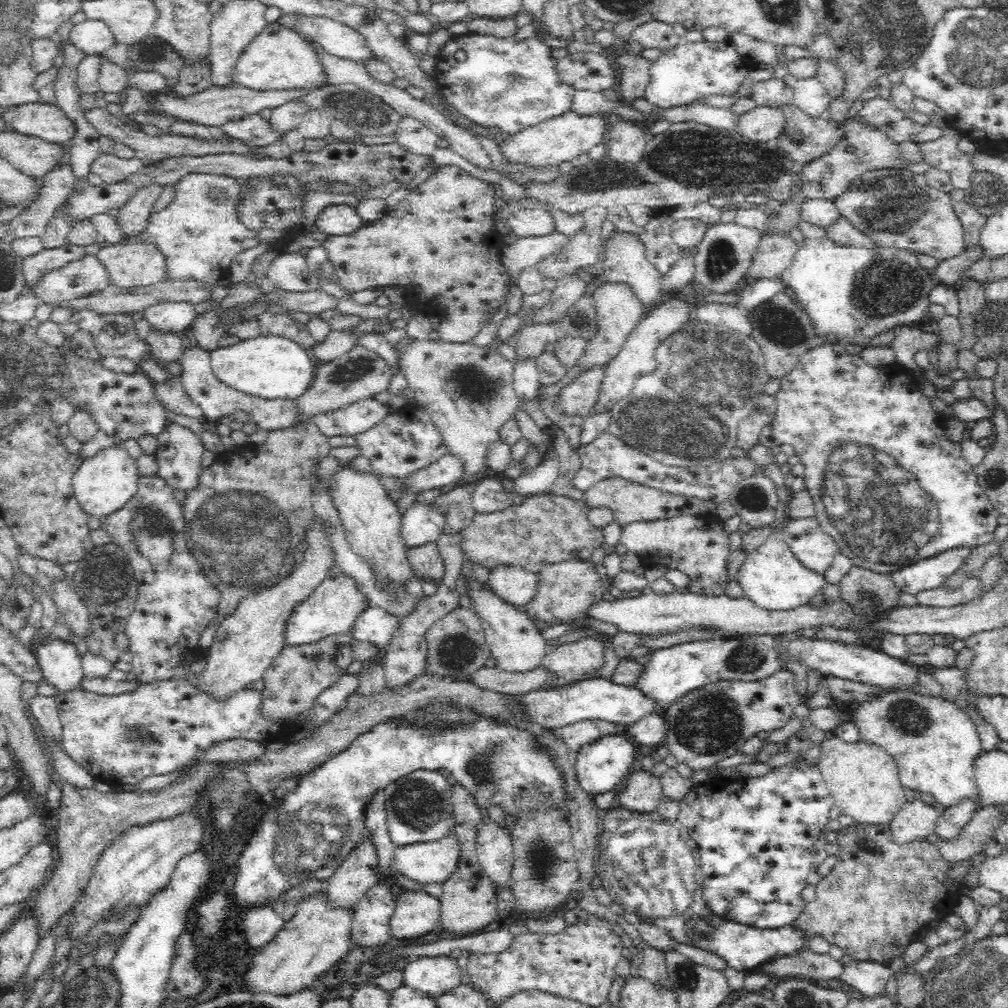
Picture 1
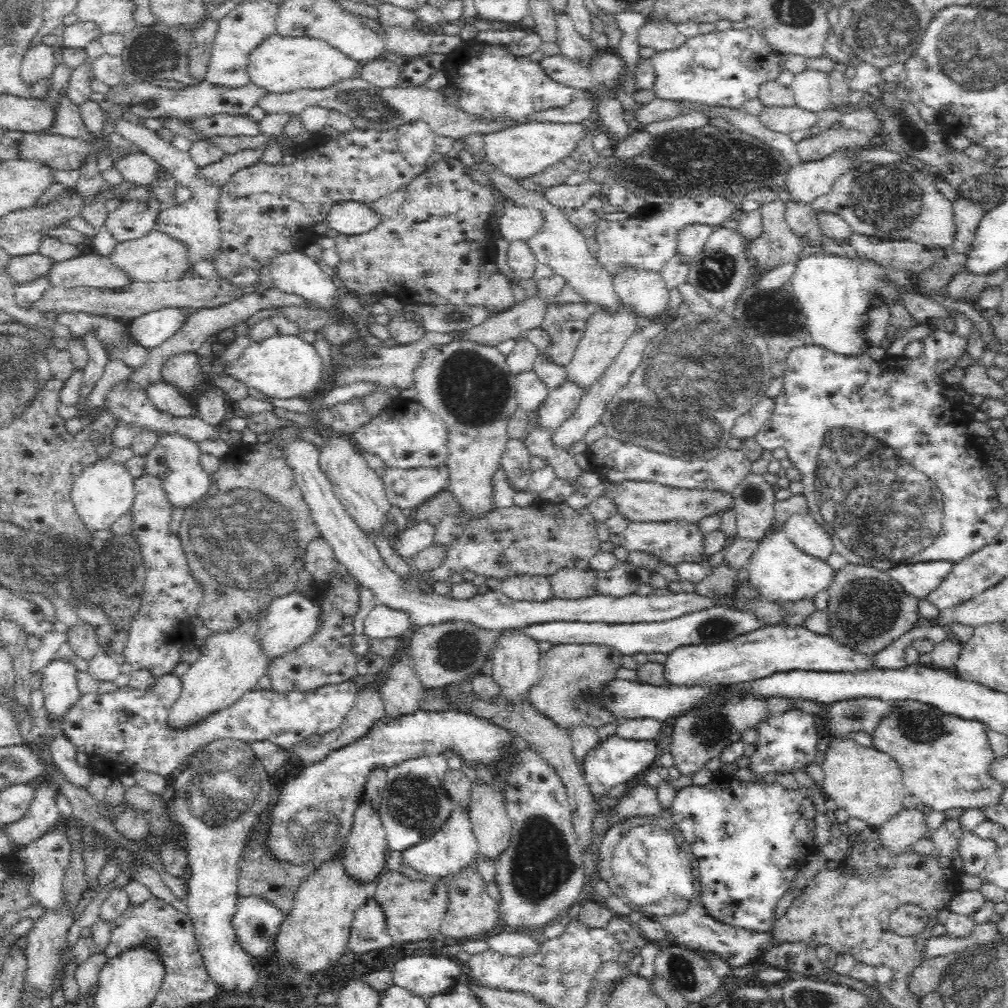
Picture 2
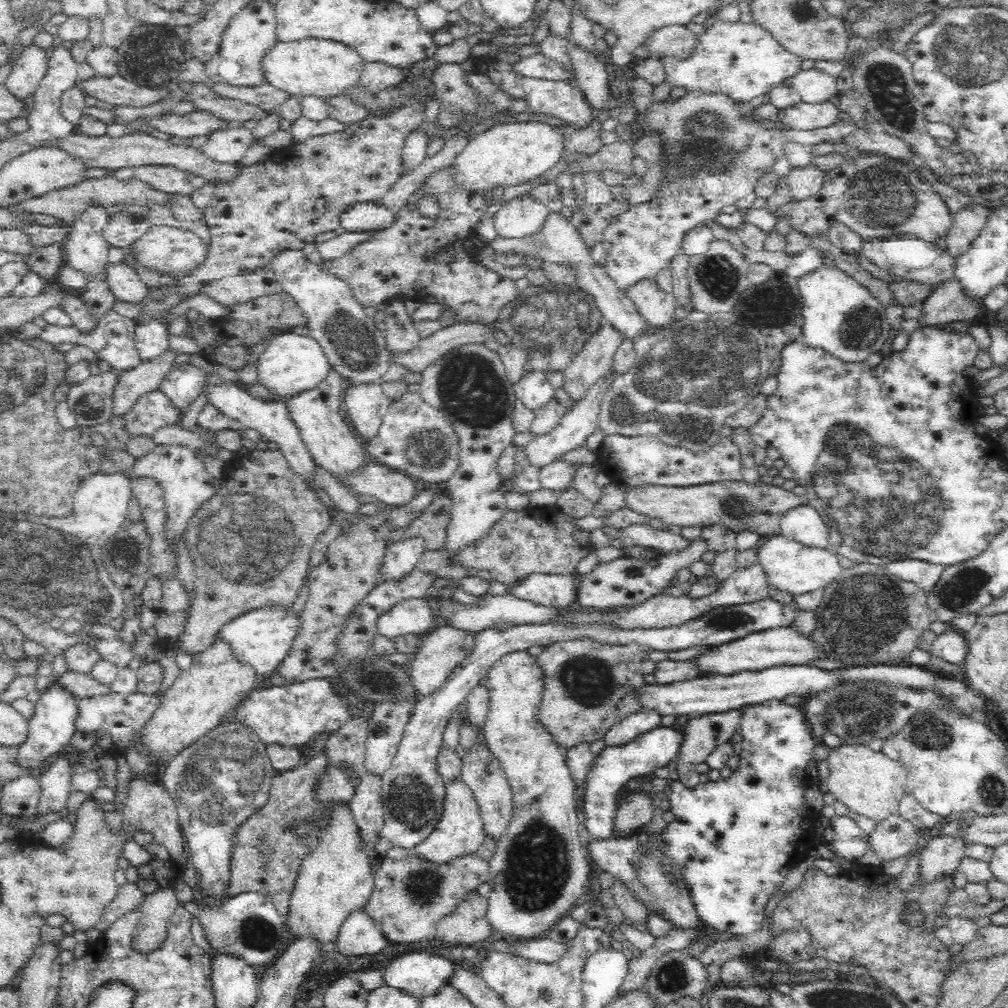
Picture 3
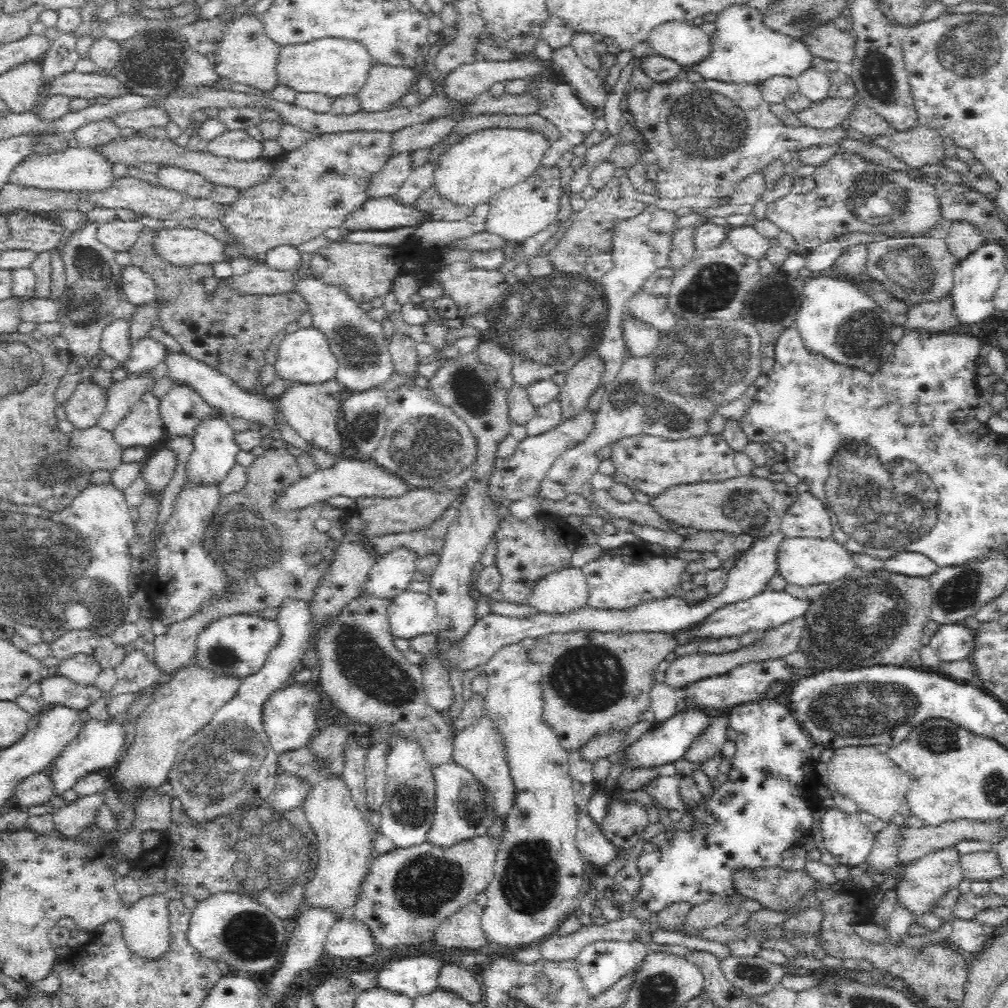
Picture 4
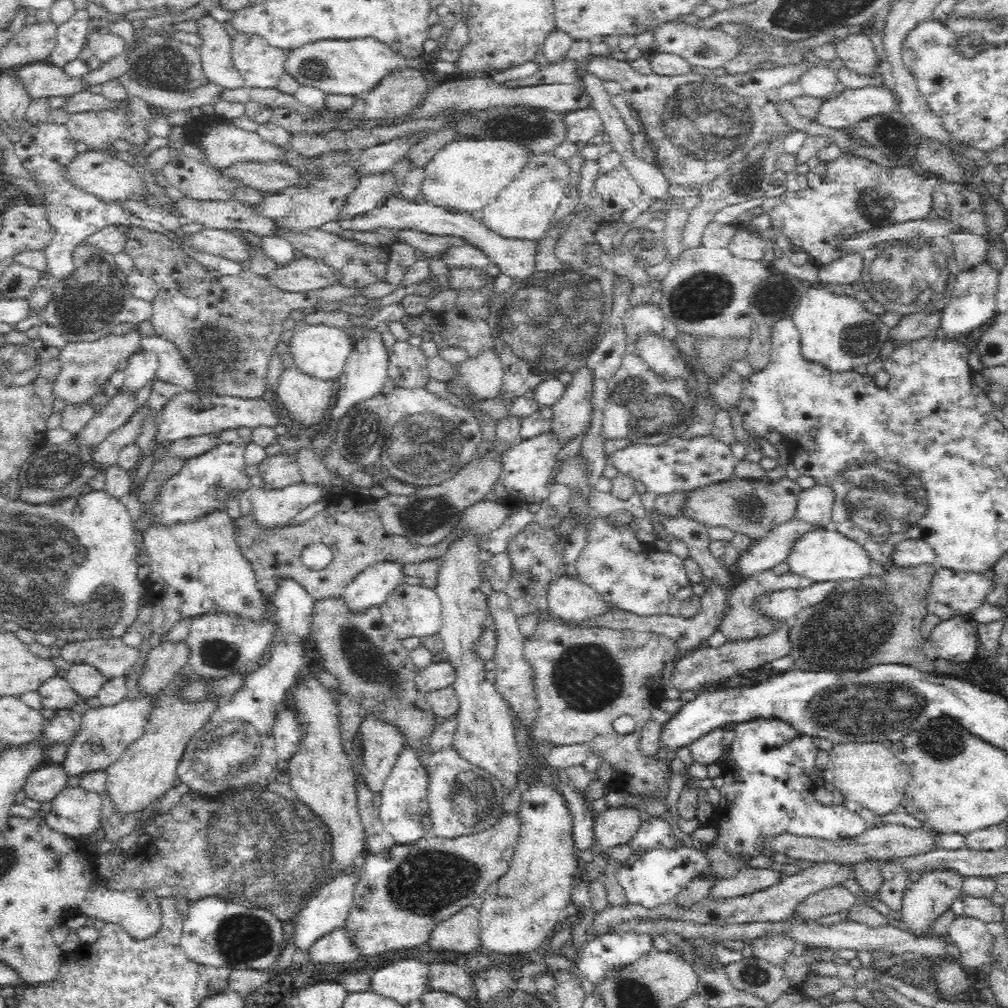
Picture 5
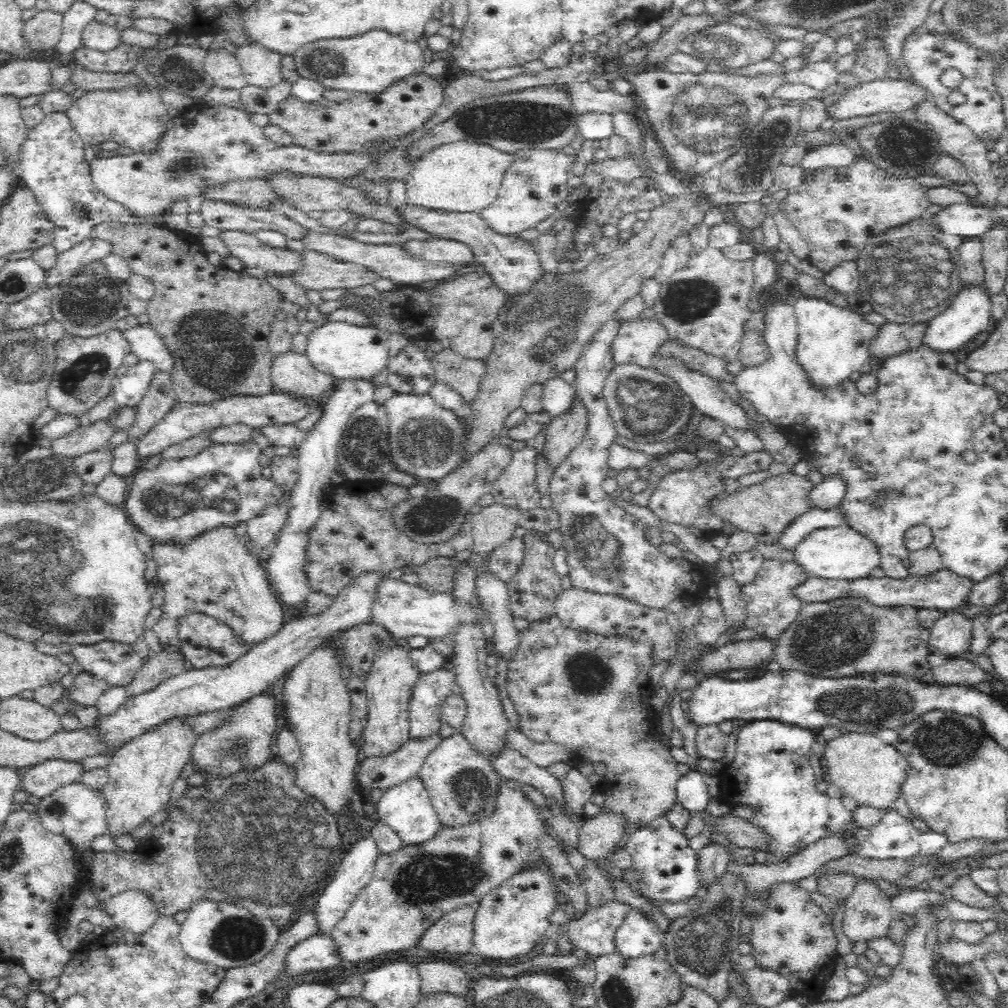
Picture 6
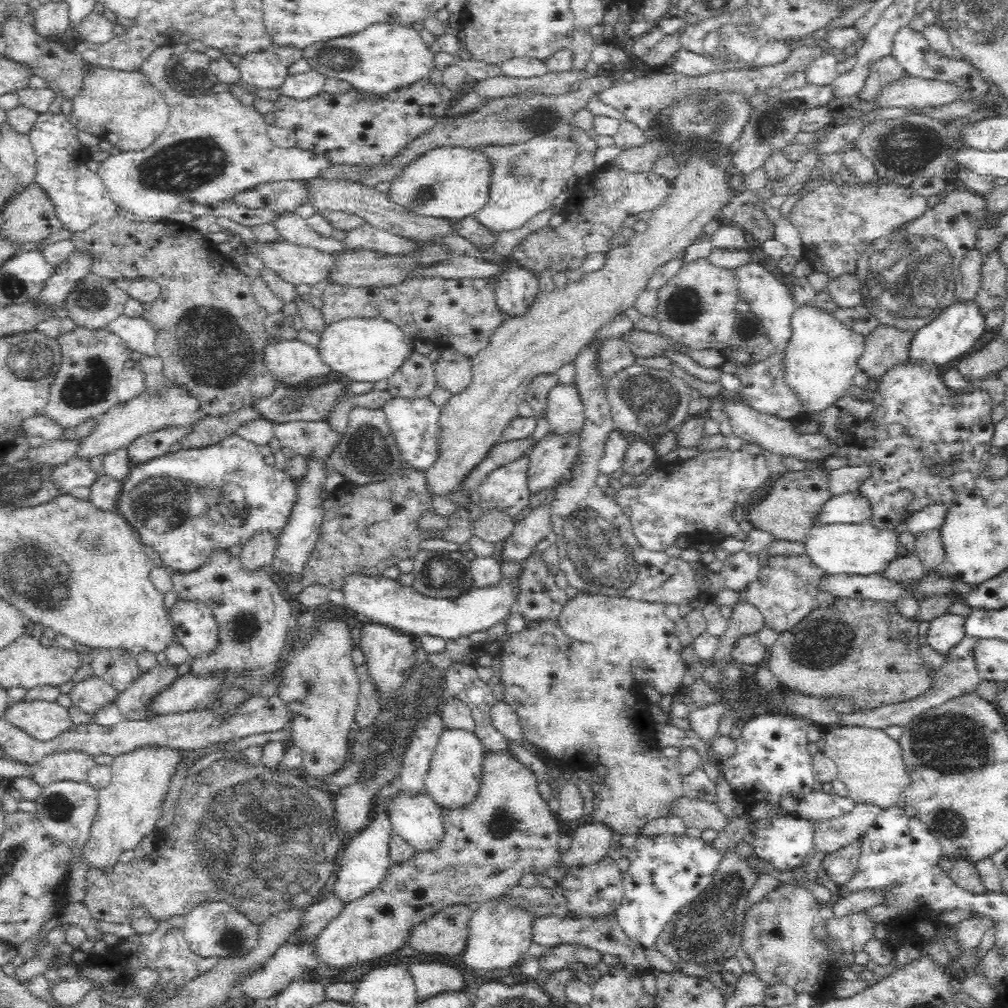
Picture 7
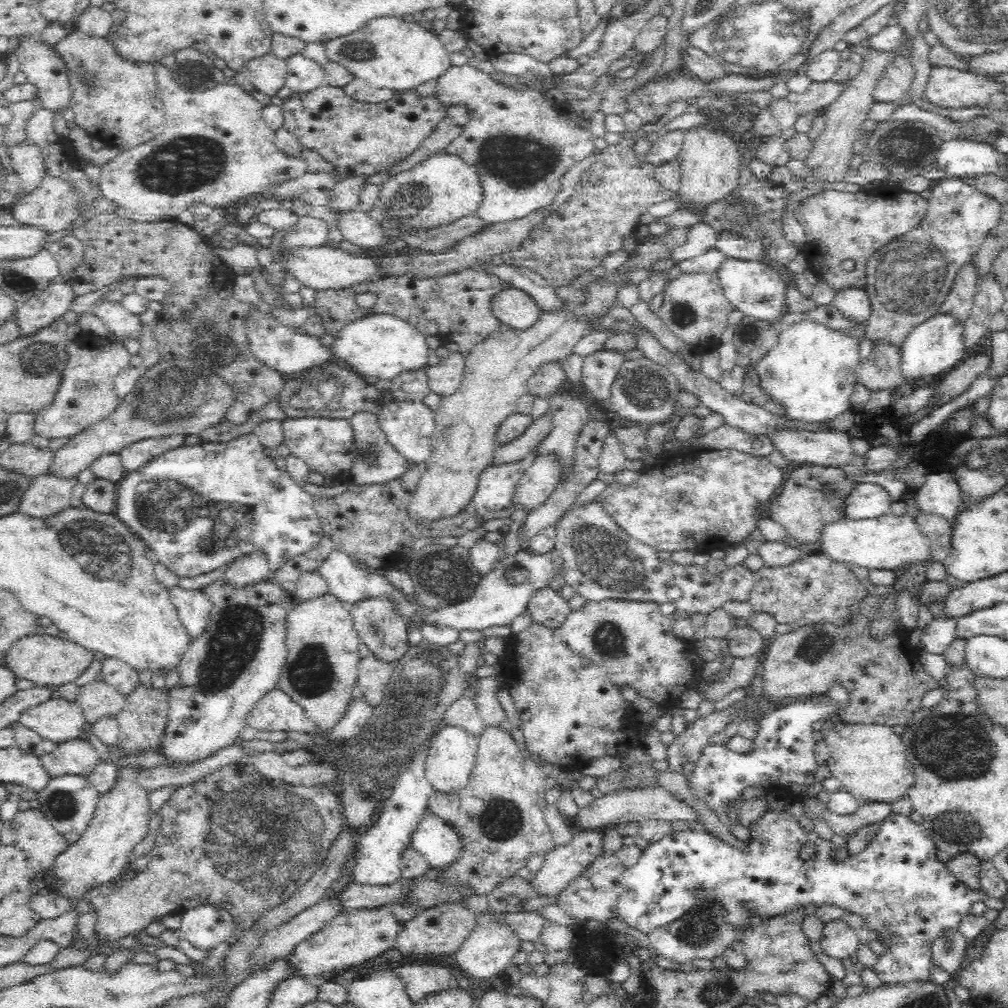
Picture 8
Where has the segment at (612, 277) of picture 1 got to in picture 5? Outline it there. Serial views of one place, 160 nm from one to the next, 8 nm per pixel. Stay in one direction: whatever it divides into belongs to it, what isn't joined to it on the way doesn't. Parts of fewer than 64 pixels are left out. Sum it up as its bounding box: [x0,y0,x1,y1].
[622,304,679,355]

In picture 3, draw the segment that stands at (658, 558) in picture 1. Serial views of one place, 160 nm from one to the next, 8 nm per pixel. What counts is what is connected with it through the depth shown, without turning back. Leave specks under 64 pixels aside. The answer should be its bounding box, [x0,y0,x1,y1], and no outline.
[619,524,691,554]

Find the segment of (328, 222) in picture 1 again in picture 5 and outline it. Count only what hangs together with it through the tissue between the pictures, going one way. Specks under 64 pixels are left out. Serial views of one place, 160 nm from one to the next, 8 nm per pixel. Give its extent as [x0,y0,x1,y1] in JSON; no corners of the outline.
[339,196,537,283]

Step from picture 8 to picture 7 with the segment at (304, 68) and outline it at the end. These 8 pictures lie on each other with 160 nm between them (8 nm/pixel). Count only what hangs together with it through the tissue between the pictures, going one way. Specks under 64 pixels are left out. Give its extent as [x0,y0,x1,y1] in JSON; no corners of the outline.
[279,68,326,100]

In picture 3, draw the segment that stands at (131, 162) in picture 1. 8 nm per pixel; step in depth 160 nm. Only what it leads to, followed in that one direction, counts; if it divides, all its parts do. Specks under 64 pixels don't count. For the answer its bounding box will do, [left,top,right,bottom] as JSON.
[134,165,219,195]

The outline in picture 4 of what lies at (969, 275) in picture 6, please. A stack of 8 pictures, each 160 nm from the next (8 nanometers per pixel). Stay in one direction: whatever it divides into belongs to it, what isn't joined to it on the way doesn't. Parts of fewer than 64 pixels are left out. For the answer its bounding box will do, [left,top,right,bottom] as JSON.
[946,222,984,261]

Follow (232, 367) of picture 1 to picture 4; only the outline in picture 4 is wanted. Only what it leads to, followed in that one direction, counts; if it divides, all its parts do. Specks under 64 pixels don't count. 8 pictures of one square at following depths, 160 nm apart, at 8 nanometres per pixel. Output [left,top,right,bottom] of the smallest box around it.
[275,326,340,384]

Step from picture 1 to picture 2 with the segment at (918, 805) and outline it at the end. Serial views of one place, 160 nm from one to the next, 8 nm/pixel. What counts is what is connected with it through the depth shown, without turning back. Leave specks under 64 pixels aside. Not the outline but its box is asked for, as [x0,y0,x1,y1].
[878,809,927,854]

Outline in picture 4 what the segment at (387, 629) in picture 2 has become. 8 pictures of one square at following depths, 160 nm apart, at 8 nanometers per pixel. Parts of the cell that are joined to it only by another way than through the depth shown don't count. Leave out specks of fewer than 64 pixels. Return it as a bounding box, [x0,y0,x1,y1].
[387,590,439,640]

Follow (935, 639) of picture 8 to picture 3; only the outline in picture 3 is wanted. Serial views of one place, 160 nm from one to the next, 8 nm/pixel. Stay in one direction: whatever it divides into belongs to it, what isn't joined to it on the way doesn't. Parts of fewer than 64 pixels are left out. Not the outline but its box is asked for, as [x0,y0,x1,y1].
[930,627,969,664]

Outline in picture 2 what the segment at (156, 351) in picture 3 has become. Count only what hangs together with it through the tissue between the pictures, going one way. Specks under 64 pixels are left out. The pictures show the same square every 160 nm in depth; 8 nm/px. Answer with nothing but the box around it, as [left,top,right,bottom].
[128,308,185,352]

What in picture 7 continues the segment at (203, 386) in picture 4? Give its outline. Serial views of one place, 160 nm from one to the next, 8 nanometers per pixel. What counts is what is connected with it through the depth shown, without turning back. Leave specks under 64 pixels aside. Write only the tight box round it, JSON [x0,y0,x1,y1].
[106,312,157,357]

